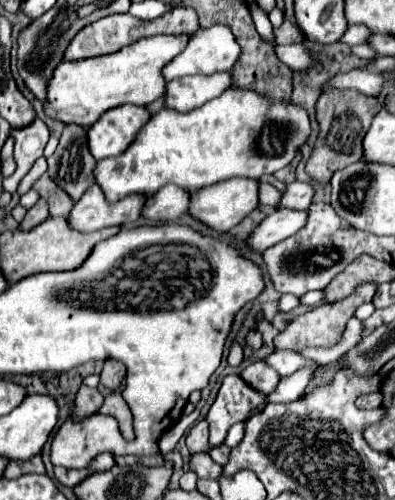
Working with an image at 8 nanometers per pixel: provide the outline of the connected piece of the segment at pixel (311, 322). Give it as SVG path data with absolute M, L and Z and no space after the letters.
M360 286L360 290L356 294L350 294L348 298L344 300L338 300L338 302L332 302L332 304L322 304L302 316L296 316L282 332L278 332L278 336L274 338L276 340L276 350L304 350L304 348L330 348L334 344L338 344L342 340L342 334L346 330L346 324L348 320L354 316L356 308L364 302L370 302L372 296L376 292L376 286Z

